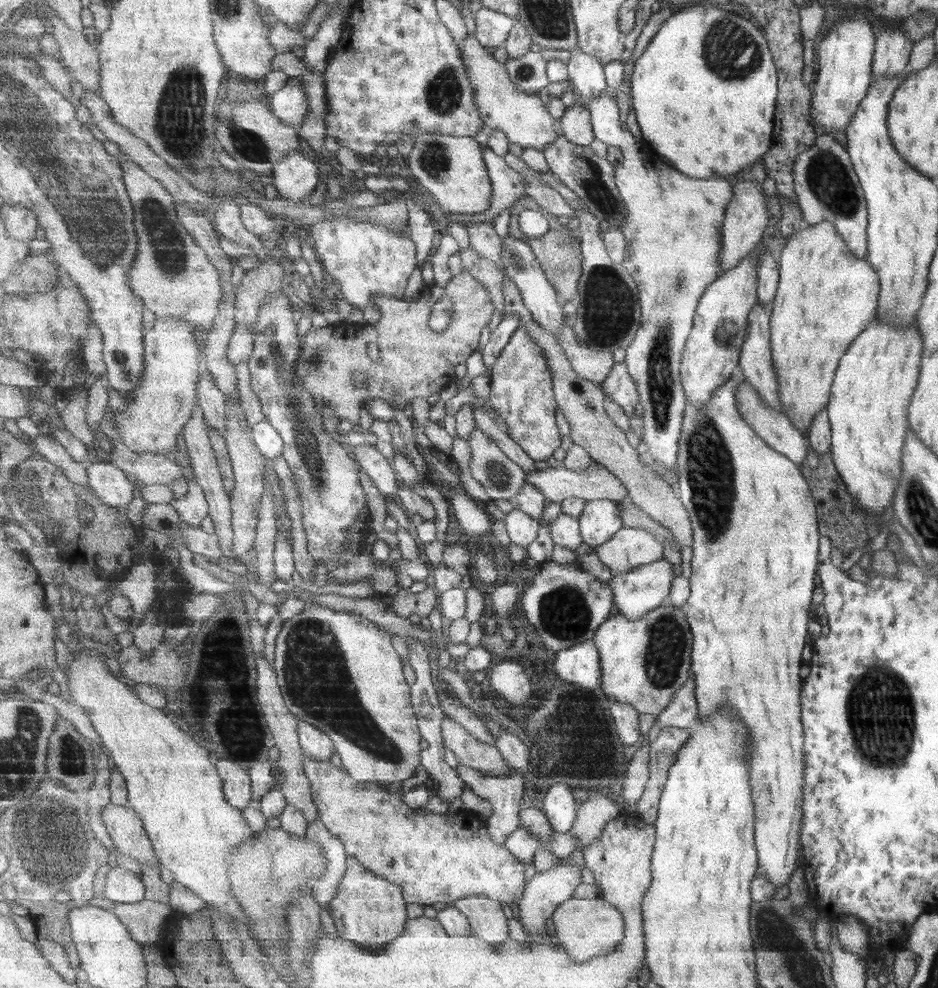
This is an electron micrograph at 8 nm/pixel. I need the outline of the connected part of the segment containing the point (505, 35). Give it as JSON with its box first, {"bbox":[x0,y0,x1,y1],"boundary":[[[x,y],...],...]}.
{"bbox":[475,6,515,49],"boundary":[[[482,6],[475,15],[475,35],[482,45],[490,49],[501,47],[509,38],[515,21],[506,14]]]}

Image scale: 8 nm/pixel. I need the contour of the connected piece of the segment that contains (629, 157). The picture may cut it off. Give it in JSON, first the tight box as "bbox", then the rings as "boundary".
{"bbox":[586,90,733,468],"boundary":[[[604,90],[586,105],[592,114],[596,138],[606,145],[617,146],[623,154],[621,166],[617,166],[616,185],[627,205],[628,215],[620,231],[627,239],[627,259],[623,263],[635,280],[640,293],[642,324],[635,340],[627,348],[625,362],[630,375],[638,384],[641,396],[640,415],[644,422],[644,440],[648,453],[668,468],[678,468],[683,419],[686,416],[687,401],[682,383],[682,356],[690,339],[699,302],[709,285],[721,273],[719,251],[721,251],[721,226],[729,206],[733,188],[721,176],[701,180],[689,178],[684,172],[675,170],[659,156],[646,140],[637,140],[628,129],[621,125],[619,106],[614,97]]]}

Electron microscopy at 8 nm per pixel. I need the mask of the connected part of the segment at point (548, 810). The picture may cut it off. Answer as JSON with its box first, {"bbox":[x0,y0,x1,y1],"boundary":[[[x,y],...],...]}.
{"bbox":[542,783,579,833],"boundary":[[[555,783],[544,798],[542,812],[548,816],[555,831],[565,833],[574,826],[579,807],[577,798],[573,796],[573,786]]]}

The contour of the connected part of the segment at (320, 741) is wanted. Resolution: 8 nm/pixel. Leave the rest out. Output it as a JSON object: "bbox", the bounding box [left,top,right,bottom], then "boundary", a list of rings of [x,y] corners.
{"bbox":[298,719,335,761],"boundary":[[[298,719],[299,742],[311,759],[330,761],[335,754],[333,740],[314,724]]]}

